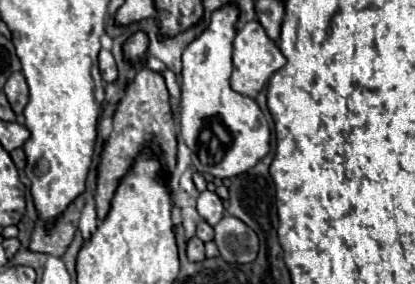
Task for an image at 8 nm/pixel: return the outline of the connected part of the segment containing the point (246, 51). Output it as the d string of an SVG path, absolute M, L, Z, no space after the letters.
M253 20L253 22L247 22L239 28L237 36L235 36L235 42L233 42L233 74L231 74L231 88L249 96L249 98L255 98L261 88L265 86L265 82L271 78L271 74L275 74L277 70L281 70L285 66L285 56L279 52L277 44L265 34L263 26Z

